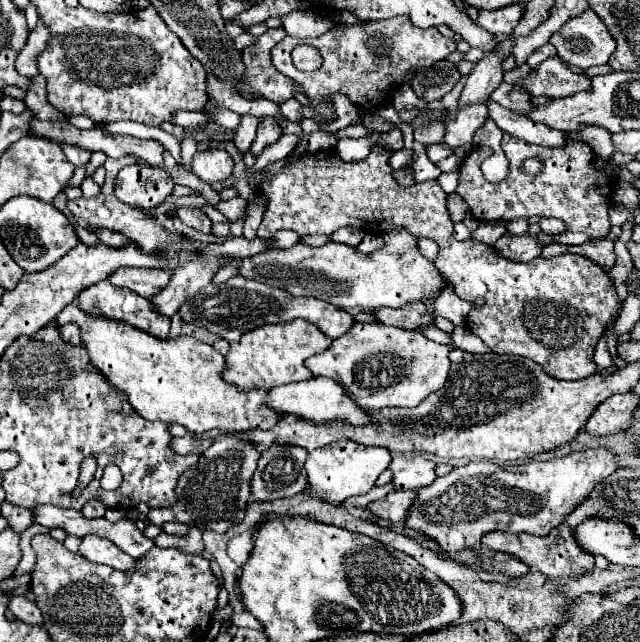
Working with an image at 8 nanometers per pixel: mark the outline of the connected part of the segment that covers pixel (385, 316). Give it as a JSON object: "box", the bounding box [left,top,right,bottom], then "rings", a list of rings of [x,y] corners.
{"box":[373,302,435,330],"rings":[[[411,302],[407,308],[377,308],[373,310],[373,316],[381,324],[397,326],[403,330],[421,330],[423,326],[435,324],[435,316],[427,310],[423,302]]]}

